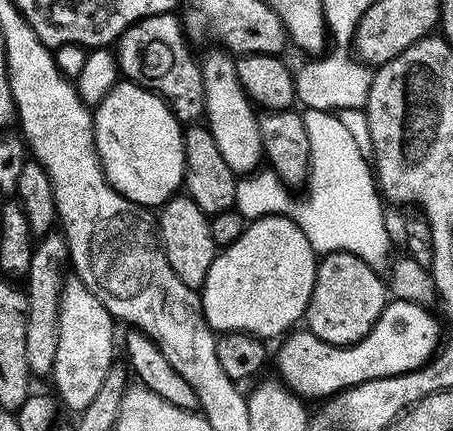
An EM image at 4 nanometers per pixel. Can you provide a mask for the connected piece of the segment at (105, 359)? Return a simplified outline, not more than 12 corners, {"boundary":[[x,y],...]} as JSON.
{"boundary":[[79,278],[60,292],[50,377],[76,414],[118,348],[114,317]]}

